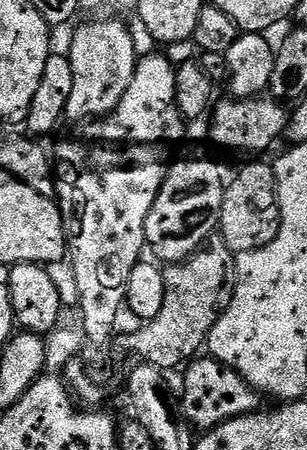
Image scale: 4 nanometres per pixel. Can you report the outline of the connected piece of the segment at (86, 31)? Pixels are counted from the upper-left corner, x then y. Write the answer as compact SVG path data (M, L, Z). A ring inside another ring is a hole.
M92 17L72 35L72 48L66 51L74 69L74 85L70 89L70 101L66 101L65 116L76 123L87 119L99 121L110 114L122 101L126 89L136 72L138 52L132 40L129 24L120 17Z

